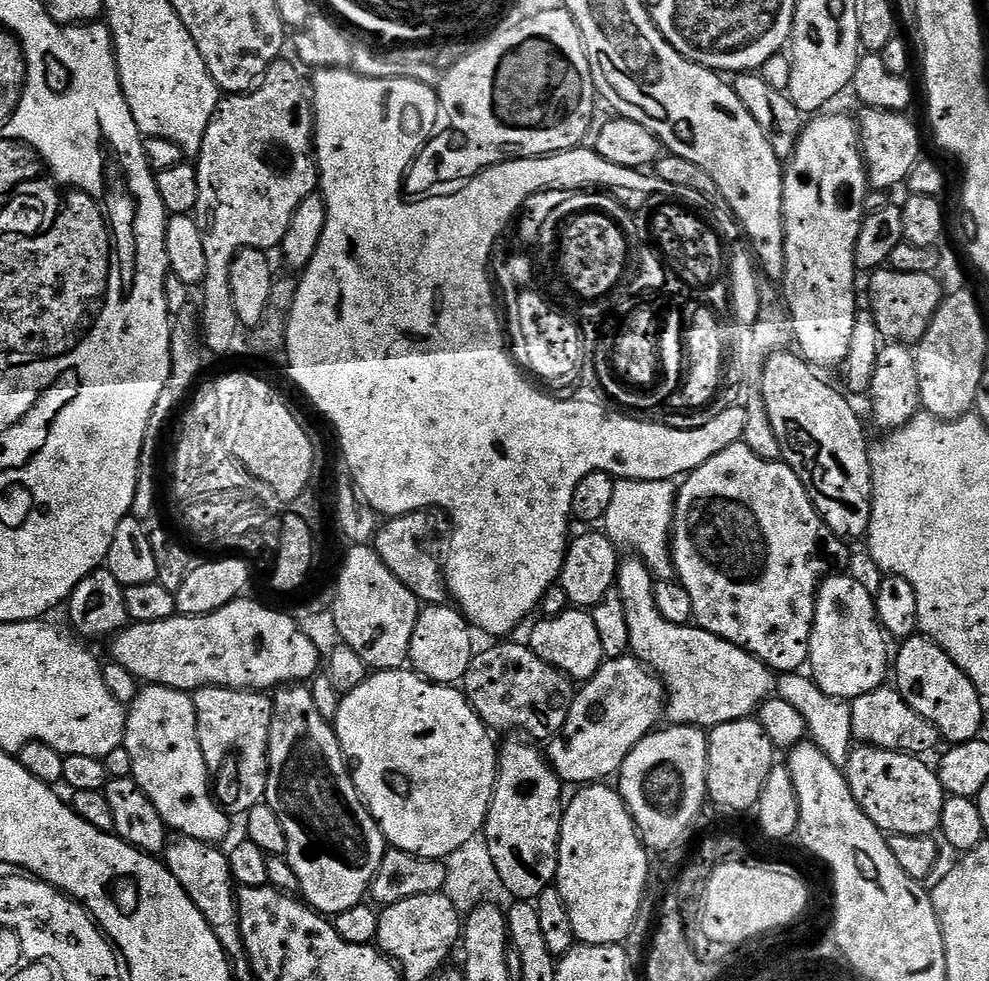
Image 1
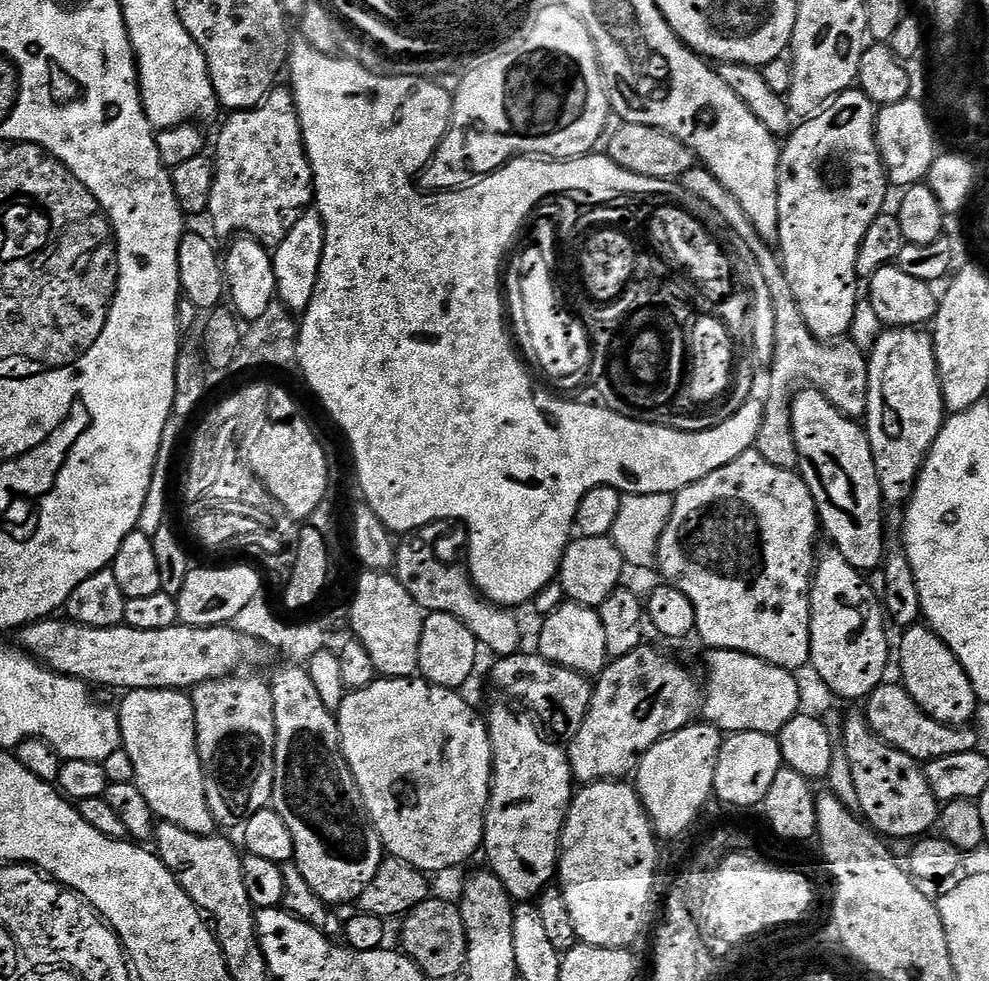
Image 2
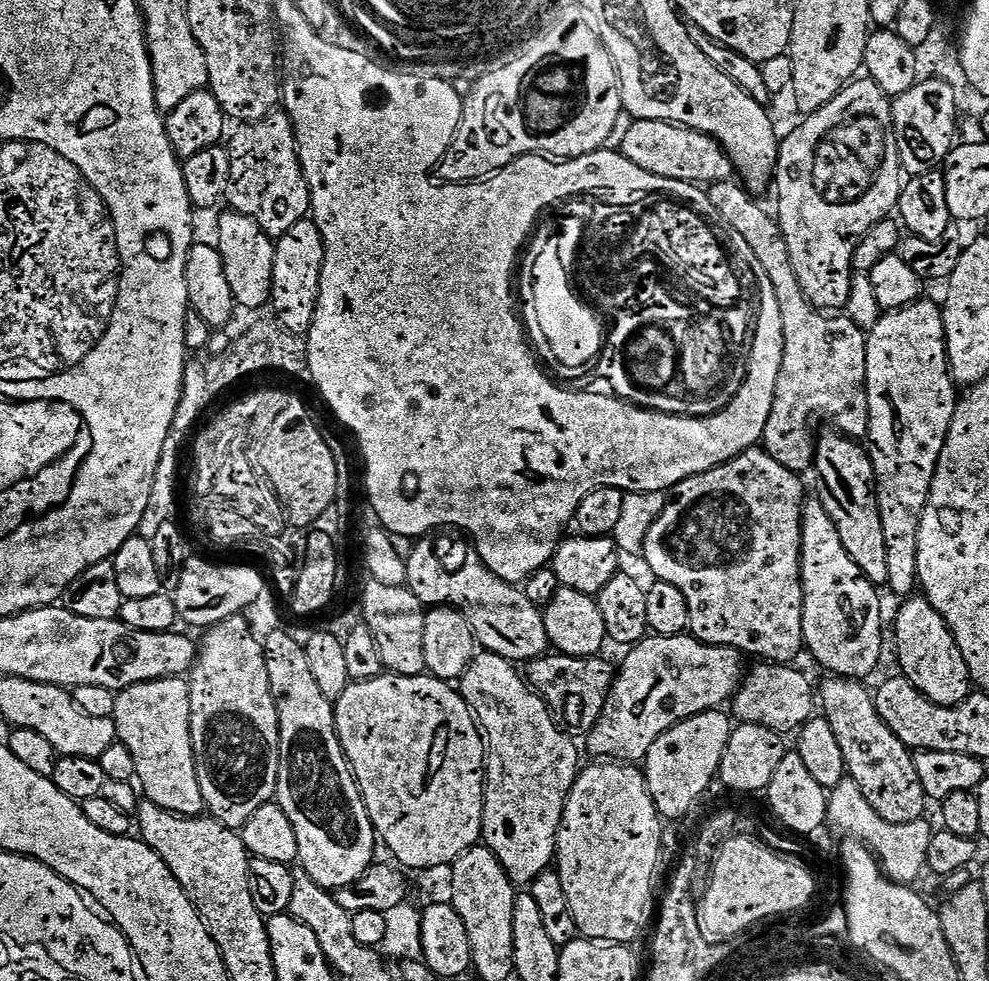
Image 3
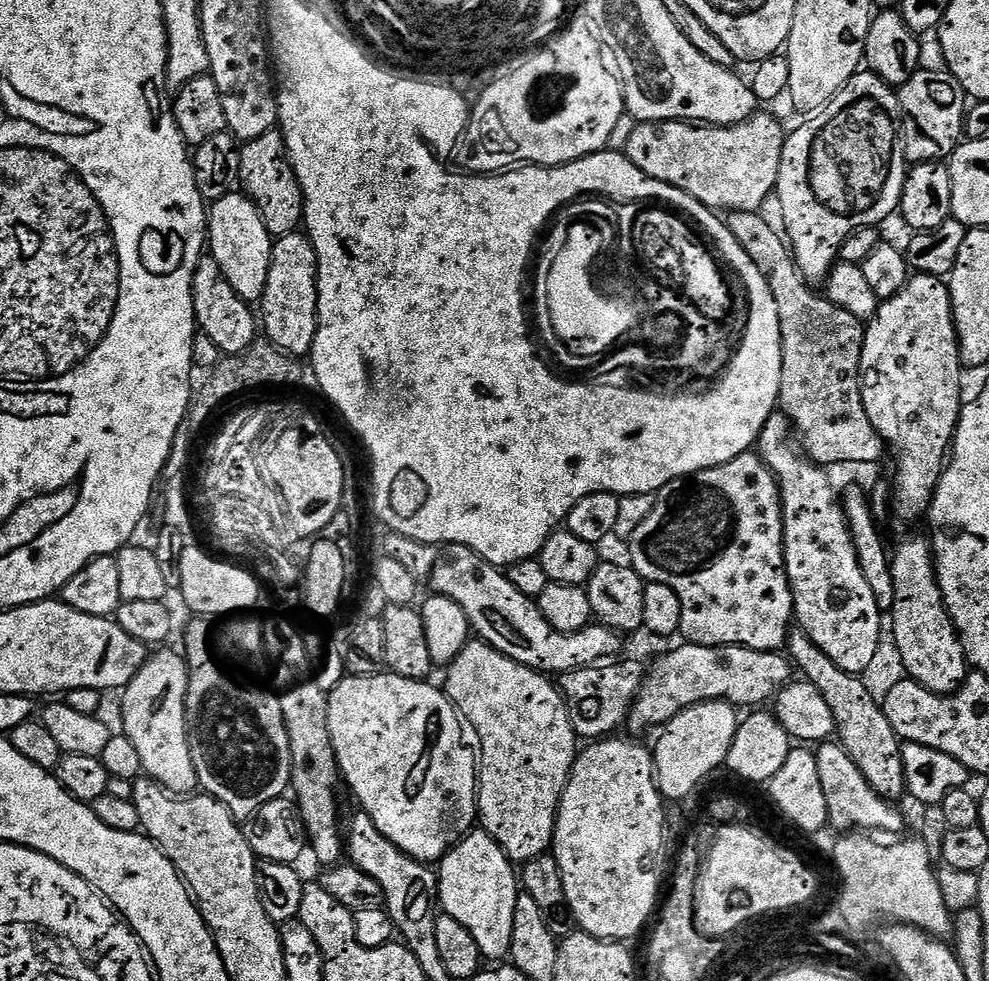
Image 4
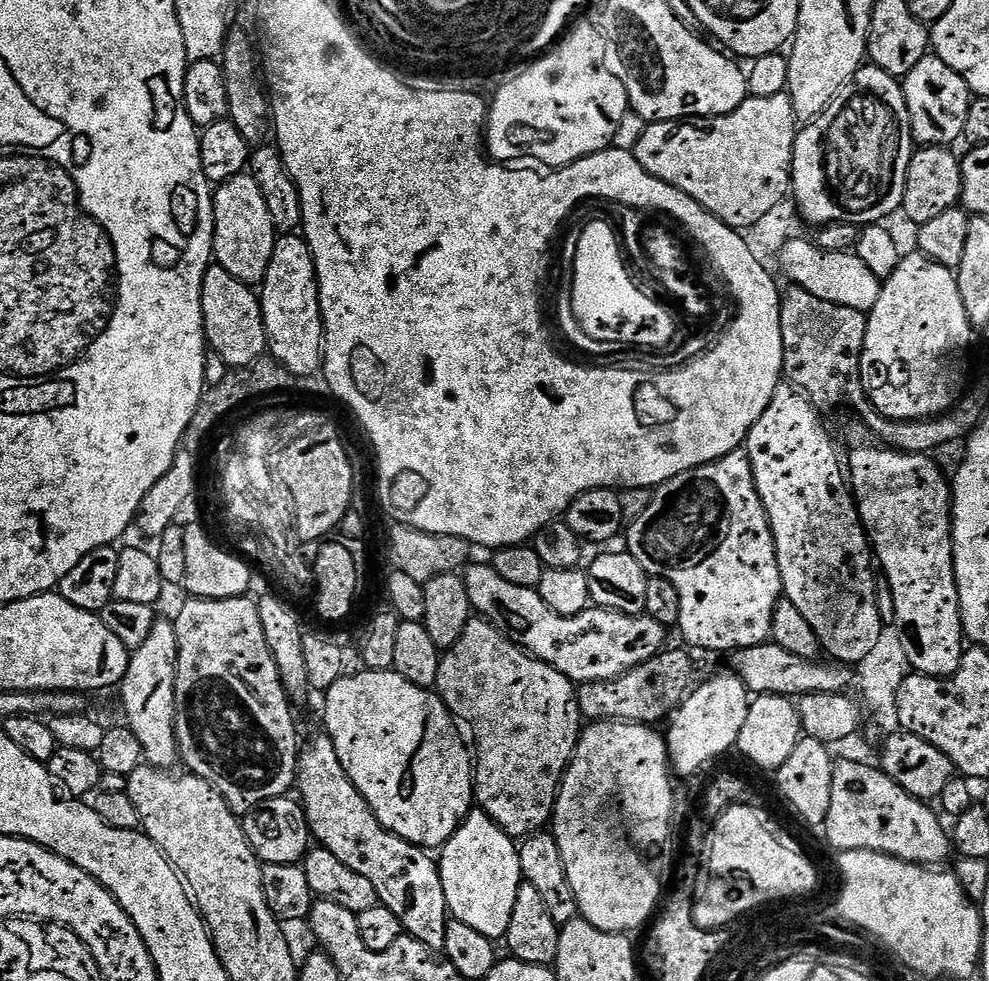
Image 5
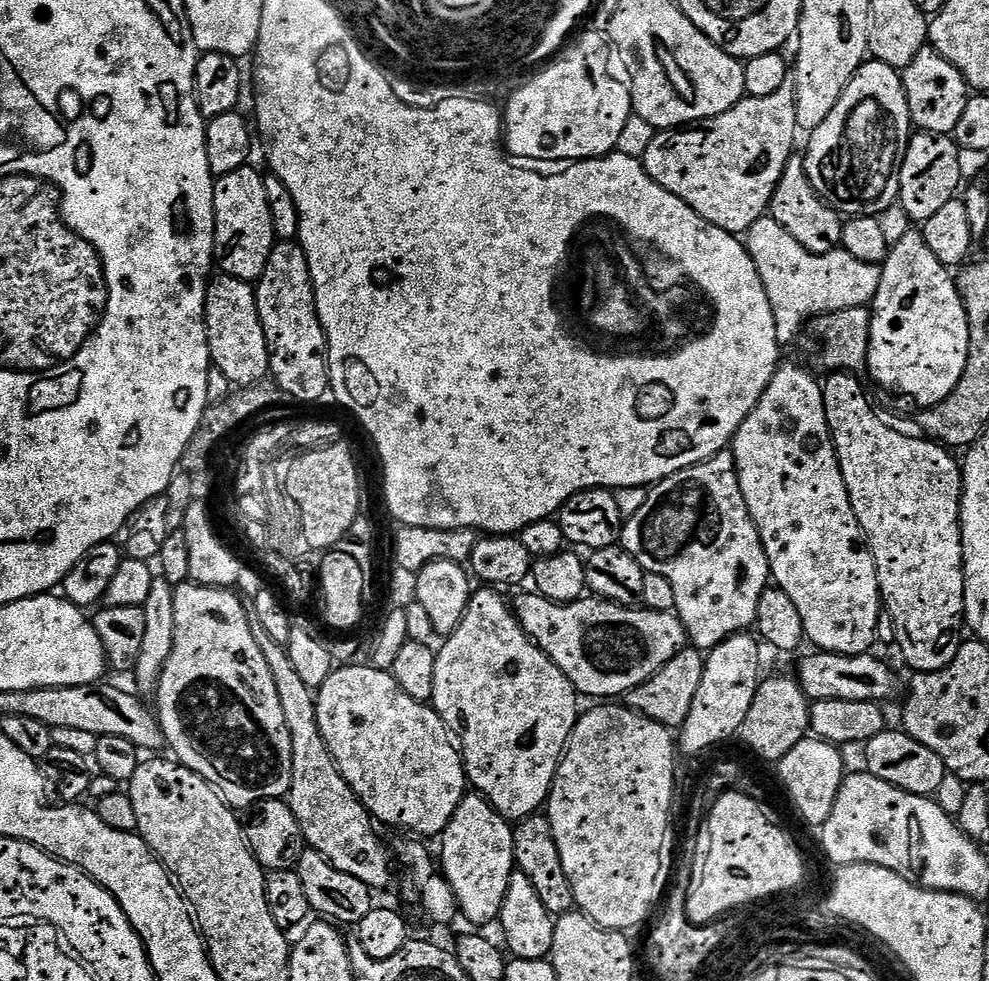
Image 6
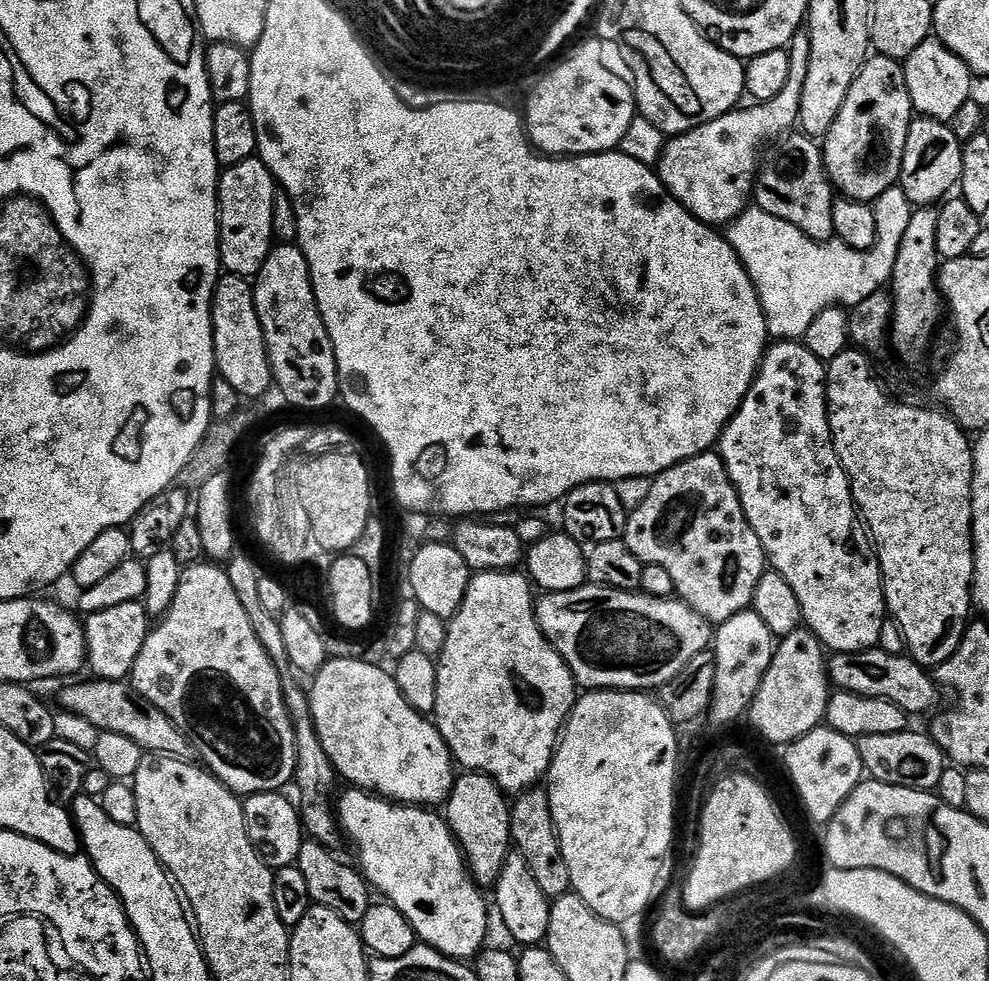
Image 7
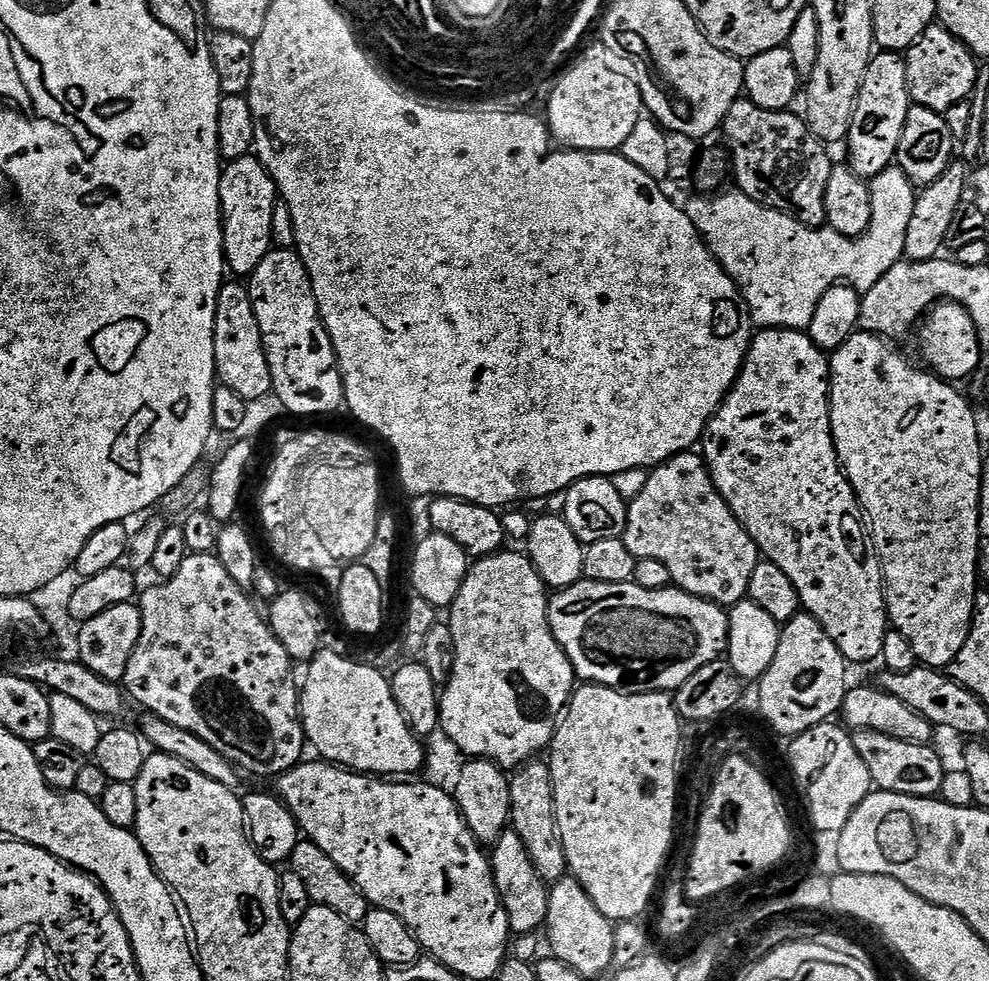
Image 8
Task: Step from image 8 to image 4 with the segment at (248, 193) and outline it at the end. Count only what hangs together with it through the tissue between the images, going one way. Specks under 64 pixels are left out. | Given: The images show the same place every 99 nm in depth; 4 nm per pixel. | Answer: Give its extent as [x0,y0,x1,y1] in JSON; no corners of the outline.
[207,190,274,302]

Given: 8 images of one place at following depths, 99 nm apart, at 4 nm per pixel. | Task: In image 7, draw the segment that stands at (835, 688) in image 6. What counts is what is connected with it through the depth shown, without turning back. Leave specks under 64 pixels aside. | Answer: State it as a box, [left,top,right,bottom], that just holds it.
[828,650,942,717]

